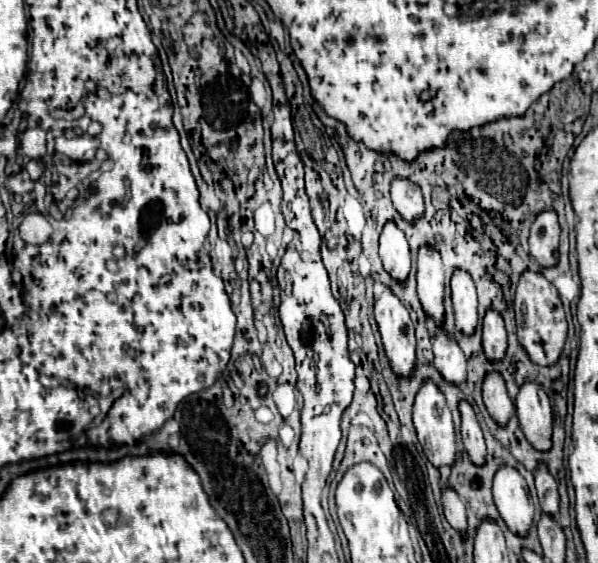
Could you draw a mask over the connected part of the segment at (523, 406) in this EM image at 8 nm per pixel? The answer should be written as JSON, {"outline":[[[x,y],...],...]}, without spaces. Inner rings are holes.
{"outline":[[[522,383],[516,395],[516,411],[520,419],[520,429],[526,435],[526,439],[540,451],[550,449],[552,407],[548,395],[538,383]]]}

